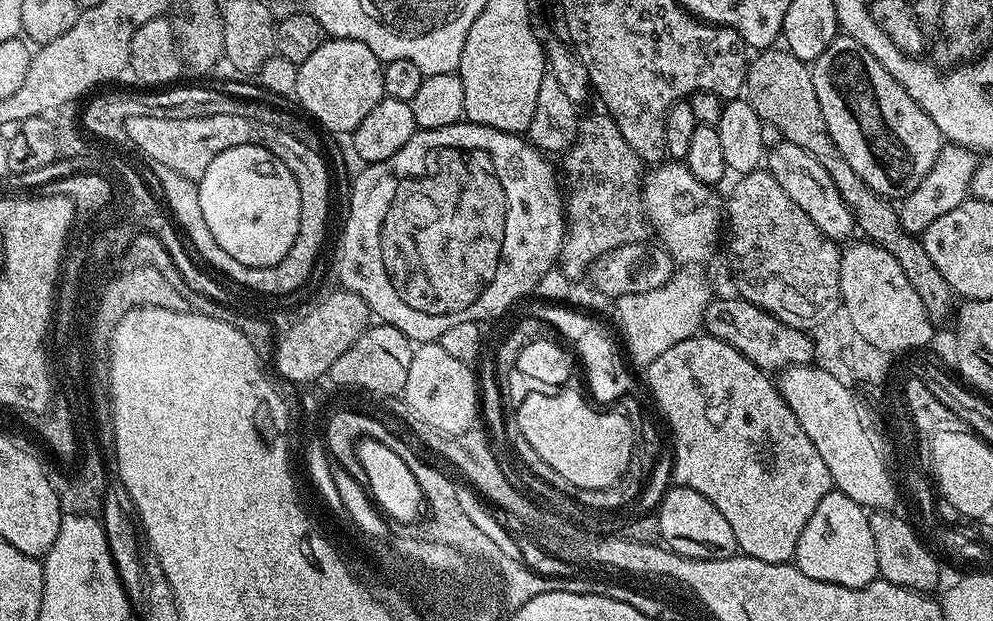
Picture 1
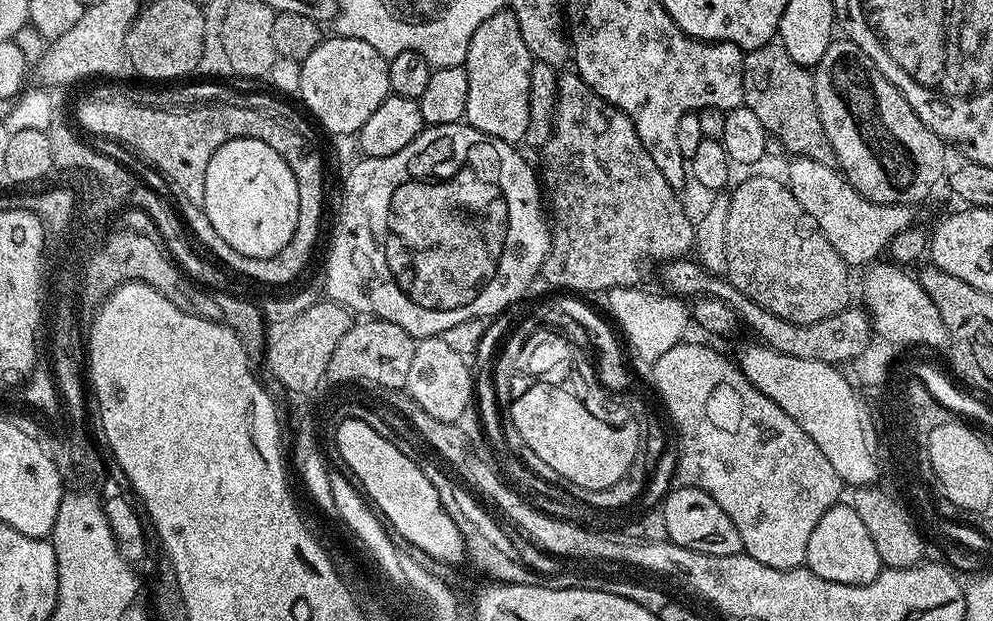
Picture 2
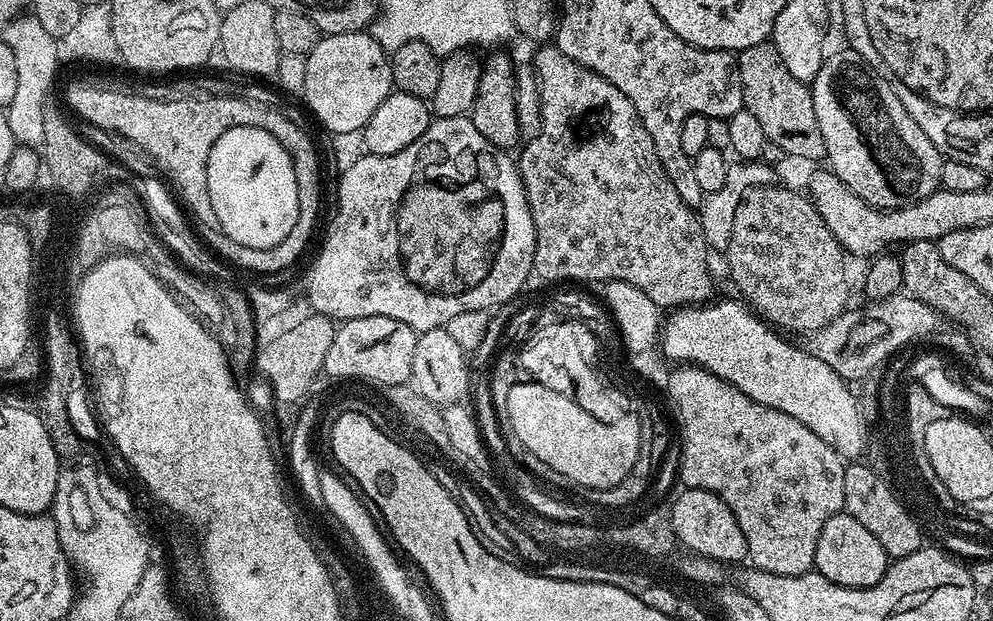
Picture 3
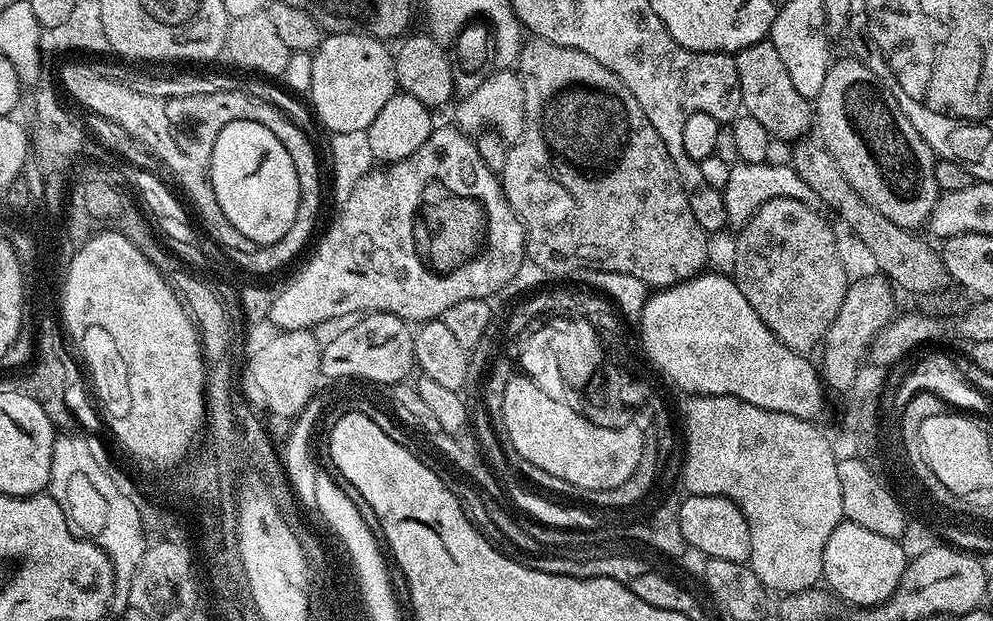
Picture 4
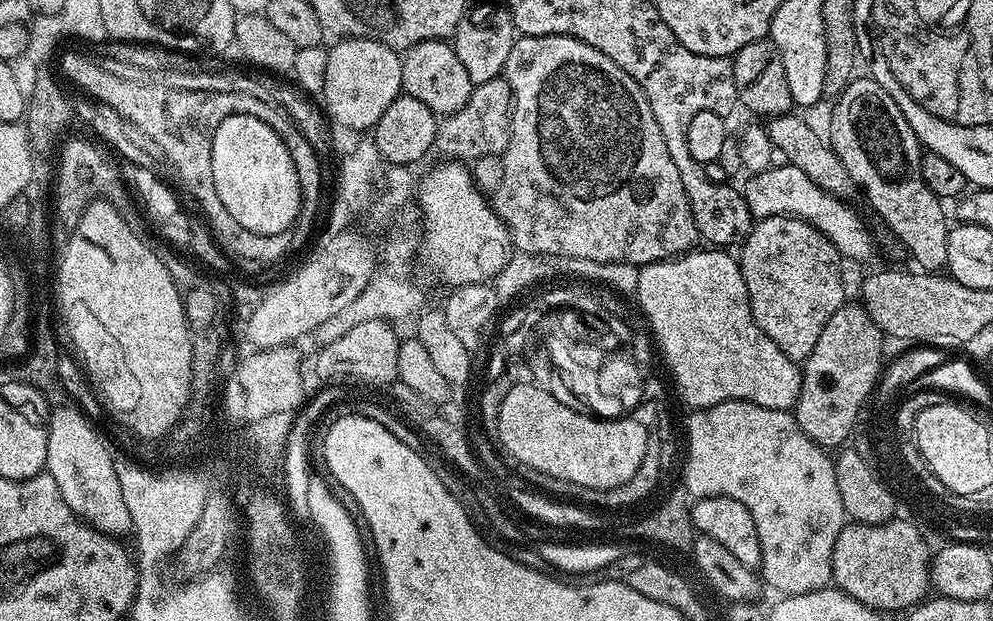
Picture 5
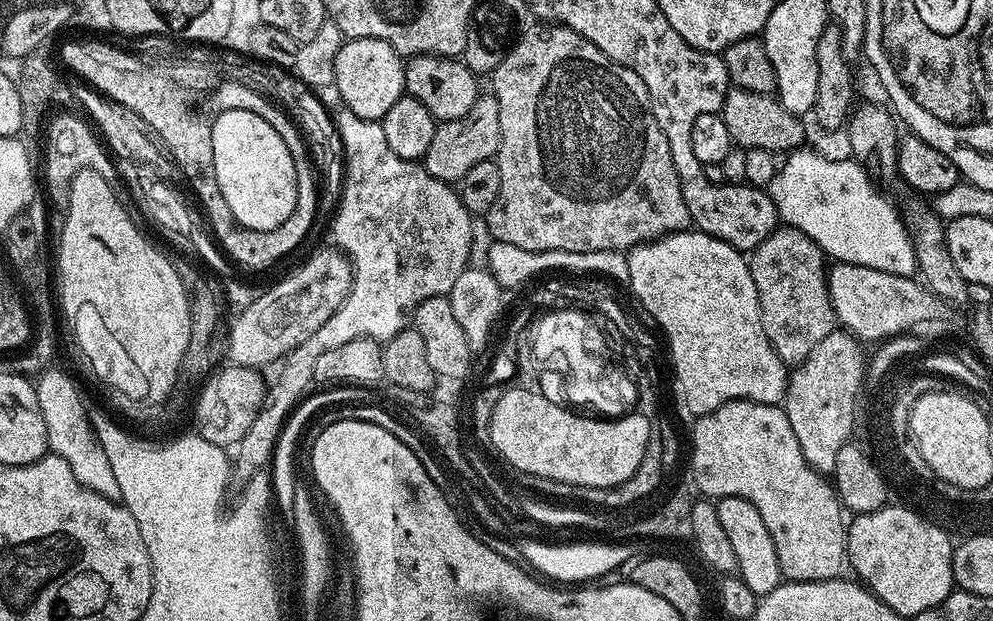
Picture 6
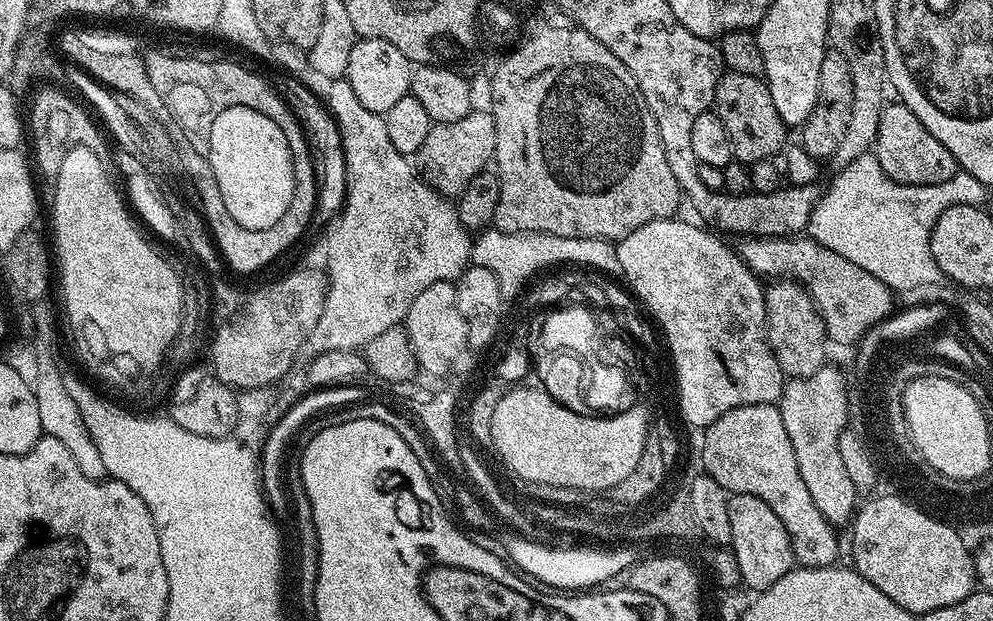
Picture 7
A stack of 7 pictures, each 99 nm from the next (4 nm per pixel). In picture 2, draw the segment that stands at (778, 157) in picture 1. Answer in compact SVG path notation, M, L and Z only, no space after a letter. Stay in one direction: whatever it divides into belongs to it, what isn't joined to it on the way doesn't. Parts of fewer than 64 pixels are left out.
M801 156L795 157L791 162L793 164L789 166L788 176L786 175L789 190L794 194L794 198L798 198L798 206L802 206L802 210L806 210L806 214L810 214L810 218L814 218L814 222L820 227L822 234L826 234L830 246L834 246L834 250L838 250L840 257L849 266L856 266L856 264L871 265L879 257L876 255L883 248L885 251L891 245L894 237L902 234L902 230L913 227L913 205L875 204L867 200L862 194L858 194L858 190L854 190L852 183L845 180L836 168L822 166L822 162L814 162L810 158L802 158Z

